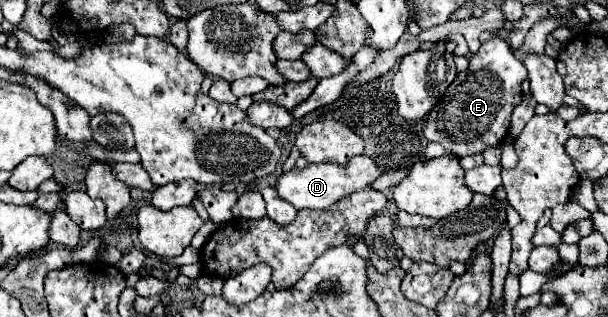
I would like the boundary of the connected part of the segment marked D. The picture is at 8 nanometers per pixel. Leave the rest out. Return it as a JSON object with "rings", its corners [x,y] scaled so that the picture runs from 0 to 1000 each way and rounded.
{"rings":[[[589,489],[569,527],[549,514],[520,514],[520,521],[510,514],[500,533],[480,533],[474,546],[464,546],[464,558],[454,571],[454,596],[461,621],[477,634],[487,659],[539,659],[543,647],[556,640],[563,621],[572,621],[586,603],[605,603],[609,584],[628,546],[632,539],[615,514],[612,495]]]}

